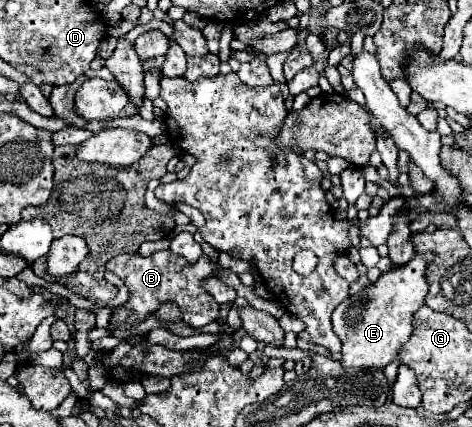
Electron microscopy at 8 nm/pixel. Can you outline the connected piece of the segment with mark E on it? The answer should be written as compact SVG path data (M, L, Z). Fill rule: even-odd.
M433 253L415 255L411 263L383 273L375 285L349 297L335 309L333 329L343 343L343 365L379 369L397 359L399 347L411 337L413 313L425 305L429 291L425 269L431 259Z

